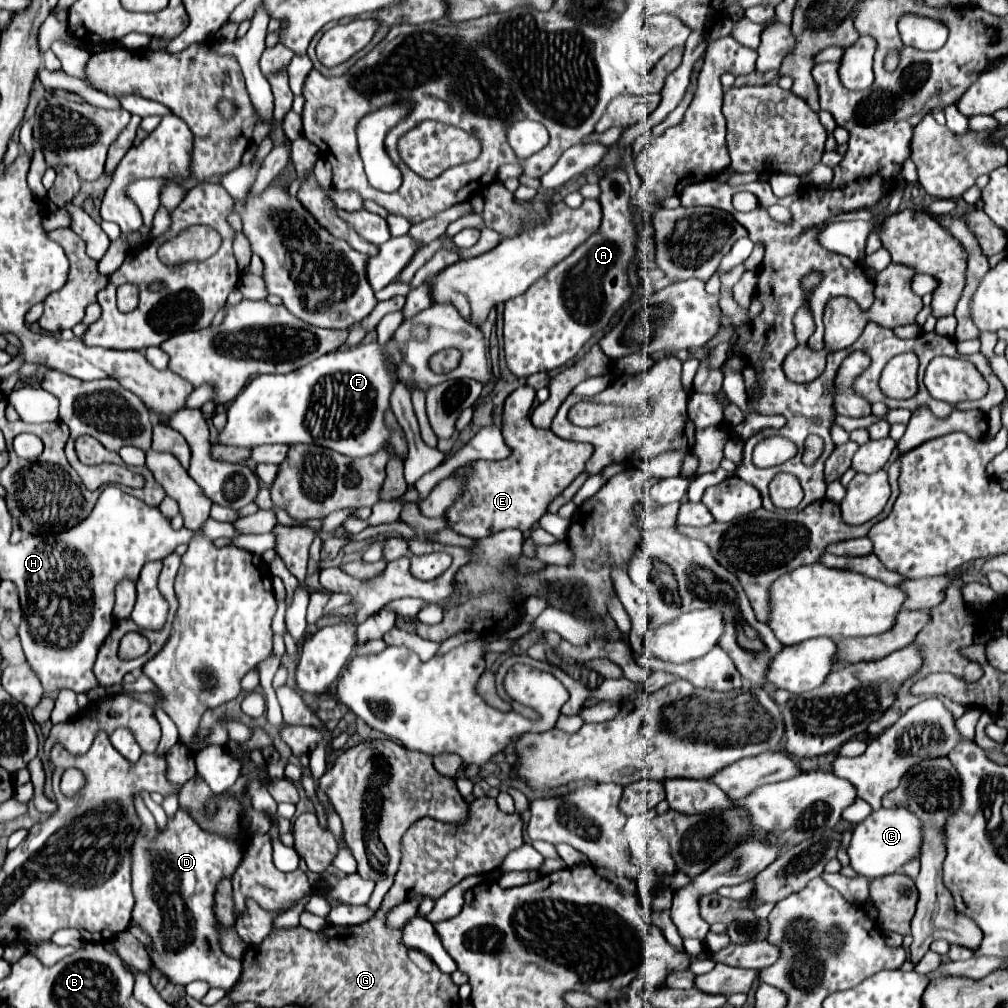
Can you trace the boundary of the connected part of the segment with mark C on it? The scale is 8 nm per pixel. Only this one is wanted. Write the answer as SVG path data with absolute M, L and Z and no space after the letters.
M902 807L878 809L870 813L864 821L860 821L852 831L852 839L848 847L850 867L856 873L870 877L870 879L896 873L902 869L906 861L920 857L920 843L922 843L920 821L910 811Z

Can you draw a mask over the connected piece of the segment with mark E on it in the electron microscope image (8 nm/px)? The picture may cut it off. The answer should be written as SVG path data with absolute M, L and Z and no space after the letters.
M523 385L513 391L504 403L502 435L512 447L512 455L504 461L474 461L458 471L466 475L468 483L464 493L446 511L448 527L460 535L482 539L502 529L530 531L530 527L546 513L548 505L558 497L584 469L584 463L592 457L594 447L590 443L574 443L560 439L550 430L532 425L528 411L532 407L536 391Z

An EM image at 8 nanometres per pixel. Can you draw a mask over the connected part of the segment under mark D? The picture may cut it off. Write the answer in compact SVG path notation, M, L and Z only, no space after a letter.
M178 809L174 817L168 817L166 827L158 829L154 839L146 837L144 827L138 831L132 847L132 893L136 899L132 921L150 937L152 945L146 951L152 967L168 981L188 985L200 979L210 987L230 991L240 979L240 961L220 949L220 931L224 927L214 913L214 895L218 883L230 879L238 863L242 863L246 839L252 839L252 835L242 823L232 837L202 831L188 809Z

